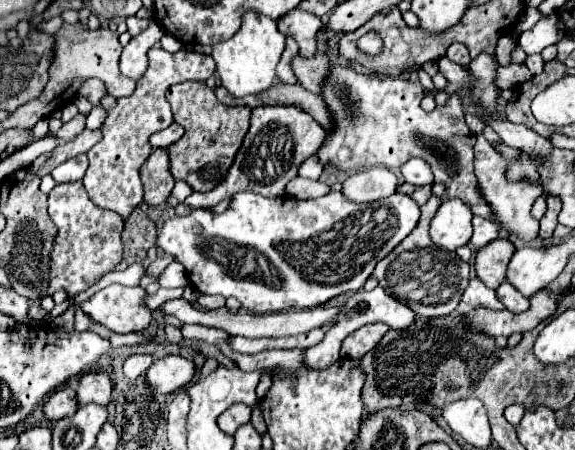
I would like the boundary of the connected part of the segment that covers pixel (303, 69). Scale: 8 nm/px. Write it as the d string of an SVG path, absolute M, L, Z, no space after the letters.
M315 53L313 59L301 59L297 55L291 65L293 65L293 71L295 71L299 83L307 91L321 95L321 83L325 79L325 75L329 75L329 67L331 67L329 57L321 55L321 53Z

